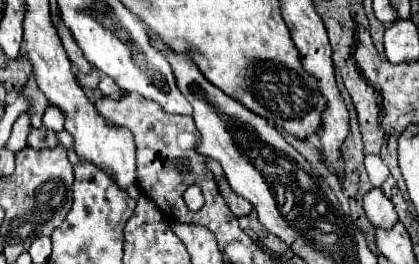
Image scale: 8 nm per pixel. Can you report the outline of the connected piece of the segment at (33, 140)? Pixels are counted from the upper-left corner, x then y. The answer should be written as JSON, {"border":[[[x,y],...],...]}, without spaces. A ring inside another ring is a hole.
{"border":[[[31,127],[29,137],[27,137],[27,145],[39,151],[39,149],[53,149],[53,147],[59,147],[61,143],[59,143],[55,131],[49,131],[49,129],[45,129],[45,127],[41,127],[41,129]]]}

